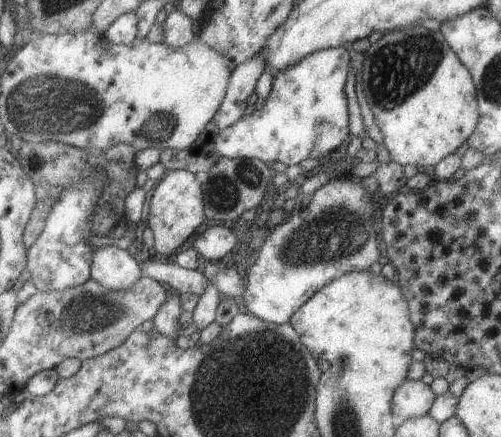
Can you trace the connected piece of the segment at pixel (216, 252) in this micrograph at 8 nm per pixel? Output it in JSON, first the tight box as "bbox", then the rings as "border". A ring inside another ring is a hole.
{"bbox":[193,226,235,262],"border":[[[224,226],[207,227],[193,241],[193,249],[203,257],[203,261],[216,262],[229,259],[235,253],[235,235],[233,230]]]}

